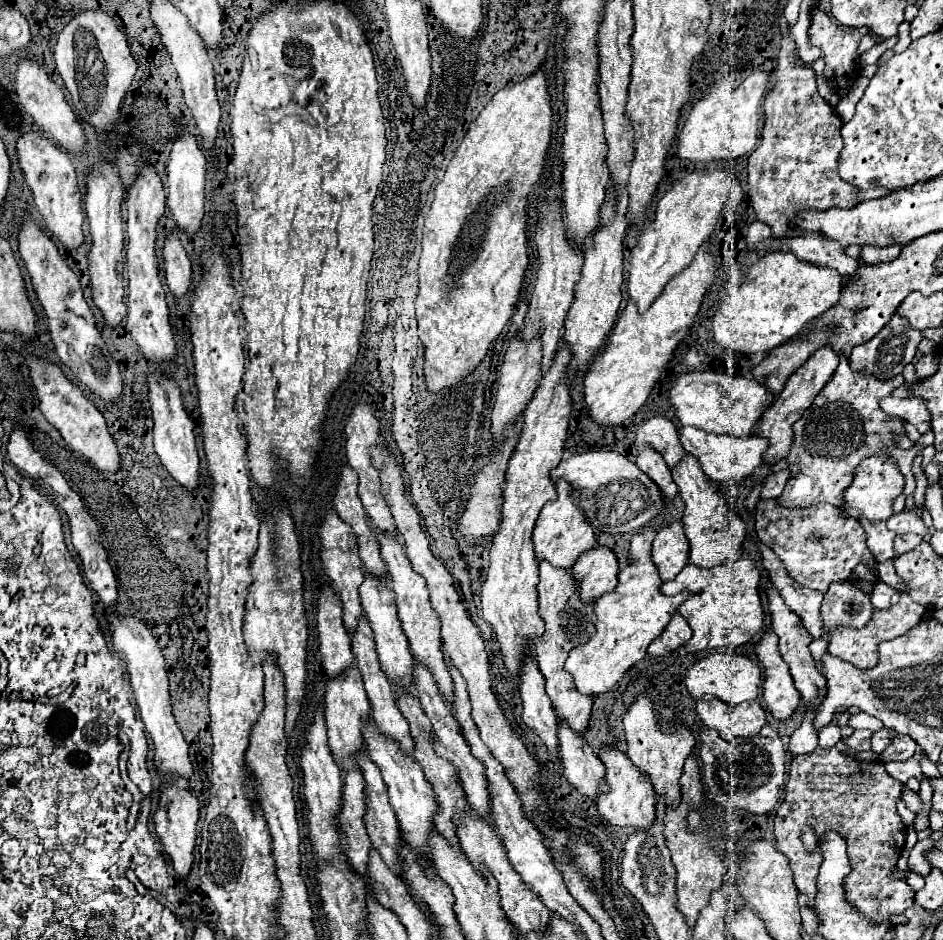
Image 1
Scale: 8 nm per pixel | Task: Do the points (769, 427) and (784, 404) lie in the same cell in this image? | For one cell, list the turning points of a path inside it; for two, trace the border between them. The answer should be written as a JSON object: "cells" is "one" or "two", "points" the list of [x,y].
{"cells":"one","points":[[776,416]]}

